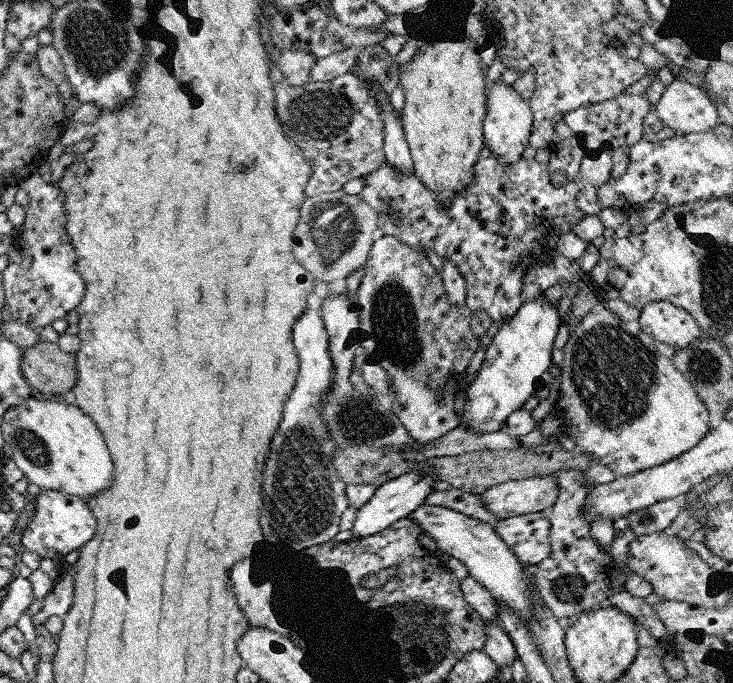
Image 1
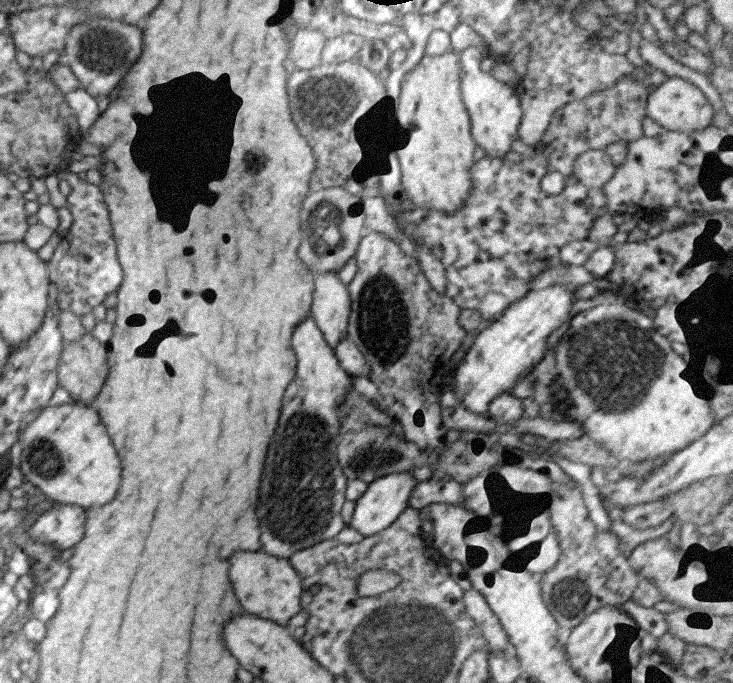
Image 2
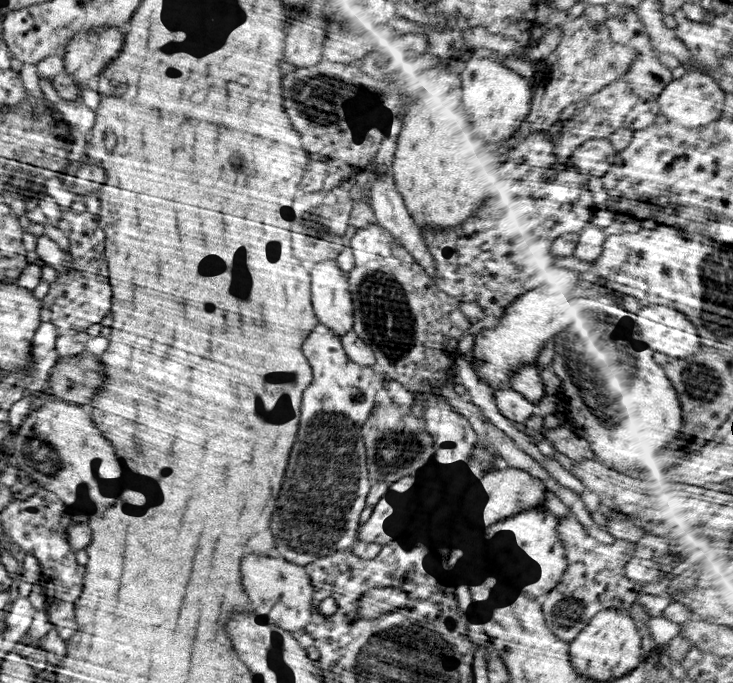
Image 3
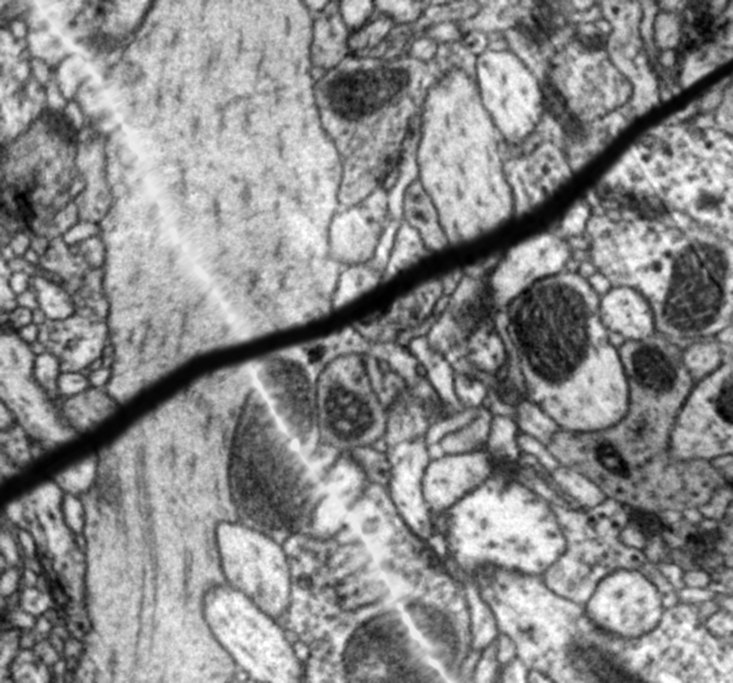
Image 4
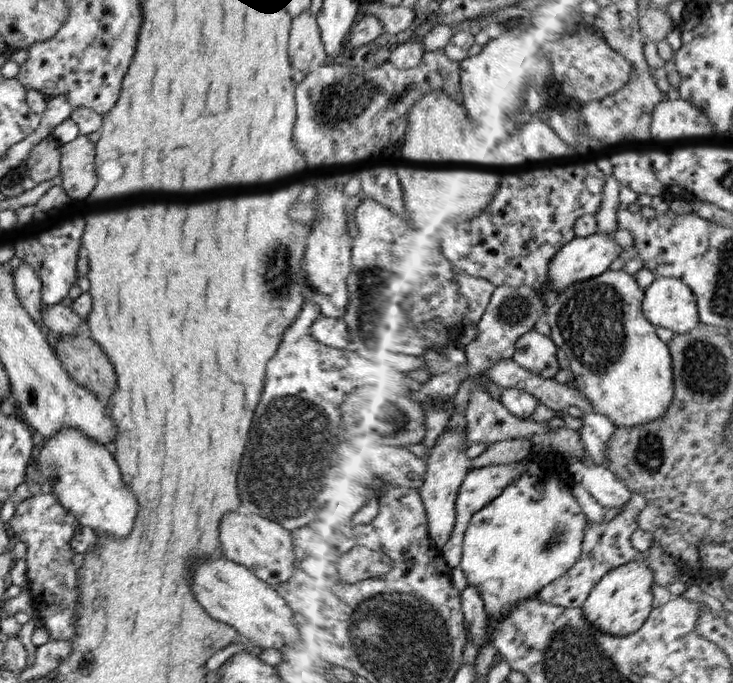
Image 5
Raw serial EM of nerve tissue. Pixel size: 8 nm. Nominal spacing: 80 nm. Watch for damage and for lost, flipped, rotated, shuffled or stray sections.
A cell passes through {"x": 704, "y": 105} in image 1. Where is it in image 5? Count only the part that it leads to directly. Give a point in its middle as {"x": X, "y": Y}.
{"x": 679, "y": 126}

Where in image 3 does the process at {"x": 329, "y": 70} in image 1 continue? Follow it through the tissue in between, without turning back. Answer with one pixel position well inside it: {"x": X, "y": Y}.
{"x": 339, "y": 46}

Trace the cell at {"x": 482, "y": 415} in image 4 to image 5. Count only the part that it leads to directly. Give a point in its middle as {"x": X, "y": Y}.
{"x": 513, "y": 451}

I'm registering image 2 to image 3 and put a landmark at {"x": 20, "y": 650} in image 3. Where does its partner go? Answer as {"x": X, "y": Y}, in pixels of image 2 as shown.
{"x": 6, "y": 636}

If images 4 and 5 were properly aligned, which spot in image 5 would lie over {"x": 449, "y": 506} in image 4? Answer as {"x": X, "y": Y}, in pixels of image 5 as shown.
{"x": 480, "y": 513}

